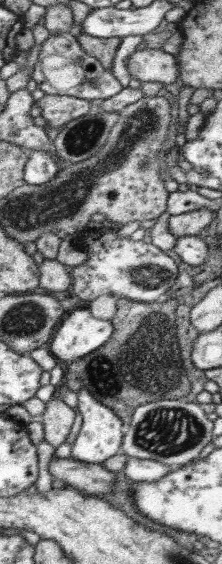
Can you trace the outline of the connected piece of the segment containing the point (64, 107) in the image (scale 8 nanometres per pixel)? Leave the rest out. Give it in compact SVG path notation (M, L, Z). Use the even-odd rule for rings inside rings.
M47 95L43 96L34 104L41 109L41 117L47 121L43 126L61 127L72 119L85 115L93 101L71 97L70 95Z

